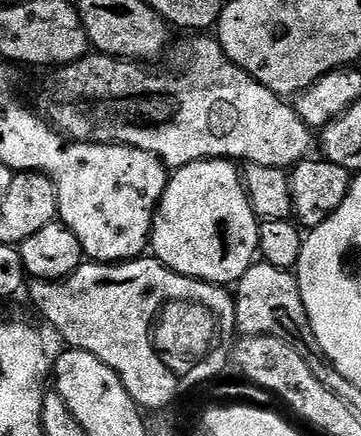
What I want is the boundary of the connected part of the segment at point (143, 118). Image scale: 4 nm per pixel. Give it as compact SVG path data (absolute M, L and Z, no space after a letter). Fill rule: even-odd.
M196 36L193 42L188 42L172 58L172 63L165 70L152 70L148 74L147 65L141 64L136 60L125 60L123 58L114 58L111 54L102 54L99 52L89 53L69 66L61 66L53 69L52 74L44 82L44 87L40 90L40 95L36 98L35 109L41 118L52 127L53 130L63 134L65 139L73 142L107 142L109 144L119 144L122 146L133 146L142 148L142 152L150 152L164 161L165 166L169 168L179 168L189 166L195 162L202 162L205 158L223 158L225 160L237 160L244 158L245 163L253 162L259 166L269 166L284 170L296 165L297 162L305 161L308 154L314 150L314 134L308 129L308 125L302 121L296 114L295 107L288 103L288 106L281 95L270 92L258 80L251 78L241 66L236 66L230 59L224 55L224 49L220 47L219 41L212 36Z

